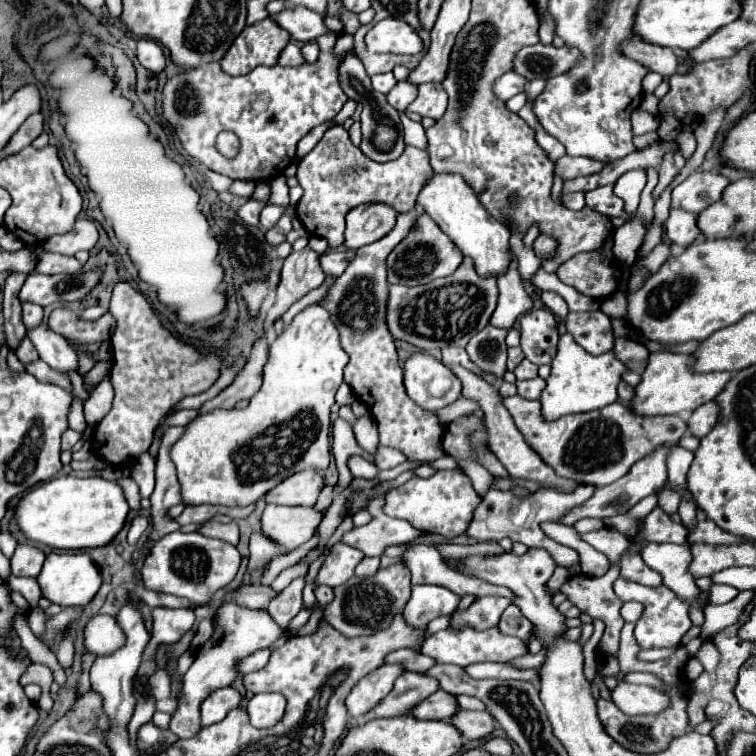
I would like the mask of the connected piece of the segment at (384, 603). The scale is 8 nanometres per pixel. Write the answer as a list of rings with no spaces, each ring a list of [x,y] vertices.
[[[400,560],[388,568],[380,568],[374,576],[352,576],[342,586],[334,588],[334,600],[326,604],[322,620],[336,628],[344,636],[370,636],[390,626],[396,614],[400,614],[410,598],[410,570]]]

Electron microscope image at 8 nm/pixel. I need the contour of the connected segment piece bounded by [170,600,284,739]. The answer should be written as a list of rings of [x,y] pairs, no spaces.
[[[224,602],[214,616],[214,634],[210,640],[196,652],[196,658],[188,672],[184,674],[184,696],[178,700],[178,710],[171,717],[170,730],[179,738],[188,739],[200,731],[200,704],[202,700],[218,690],[232,686],[238,676],[238,662],[262,648],[268,648],[284,632],[278,630],[278,624],[272,620],[268,610],[250,610],[232,602]]]

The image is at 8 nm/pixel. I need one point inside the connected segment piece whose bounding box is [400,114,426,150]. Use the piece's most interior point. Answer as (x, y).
(414, 135)

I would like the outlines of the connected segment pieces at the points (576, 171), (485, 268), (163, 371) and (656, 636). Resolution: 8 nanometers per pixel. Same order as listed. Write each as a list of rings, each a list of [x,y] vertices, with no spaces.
[[[562,156],[556,160],[554,174],[558,174],[562,180],[572,180],[578,176],[588,176],[598,170],[602,170],[604,162],[590,162],[590,158],[574,158],[574,156]]]
[[[432,174],[418,194],[418,206],[452,238],[452,242],[462,250],[464,256],[474,260],[476,272],[480,276],[500,276],[510,262],[510,244],[508,228],[486,212],[478,200],[472,186],[460,174]]]
[[[118,282],[110,298],[110,314],[116,318],[116,330],[110,338],[114,368],[110,382],[114,388],[112,410],[94,430],[96,454],[116,466],[136,458],[152,444],[154,428],[164,414],[186,396],[206,392],[220,376],[222,356],[200,354],[194,346],[168,332],[154,314],[144,294],[128,282]]]
[[[618,578],[614,582],[614,592],[618,594],[620,600],[636,600],[640,604],[644,604],[644,612],[640,616],[640,620],[636,622],[634,628],[634,636],[636,642],[640,646],[640,650],[650,650],[650,648],[674,648],[680,644],[680,638],[690,630],[692,622],[690,622],[690,610],[692,604],[678,598],[672,590],[664,584],[658,587],[647,587],[634,582],[622,582],[622,578]]]

